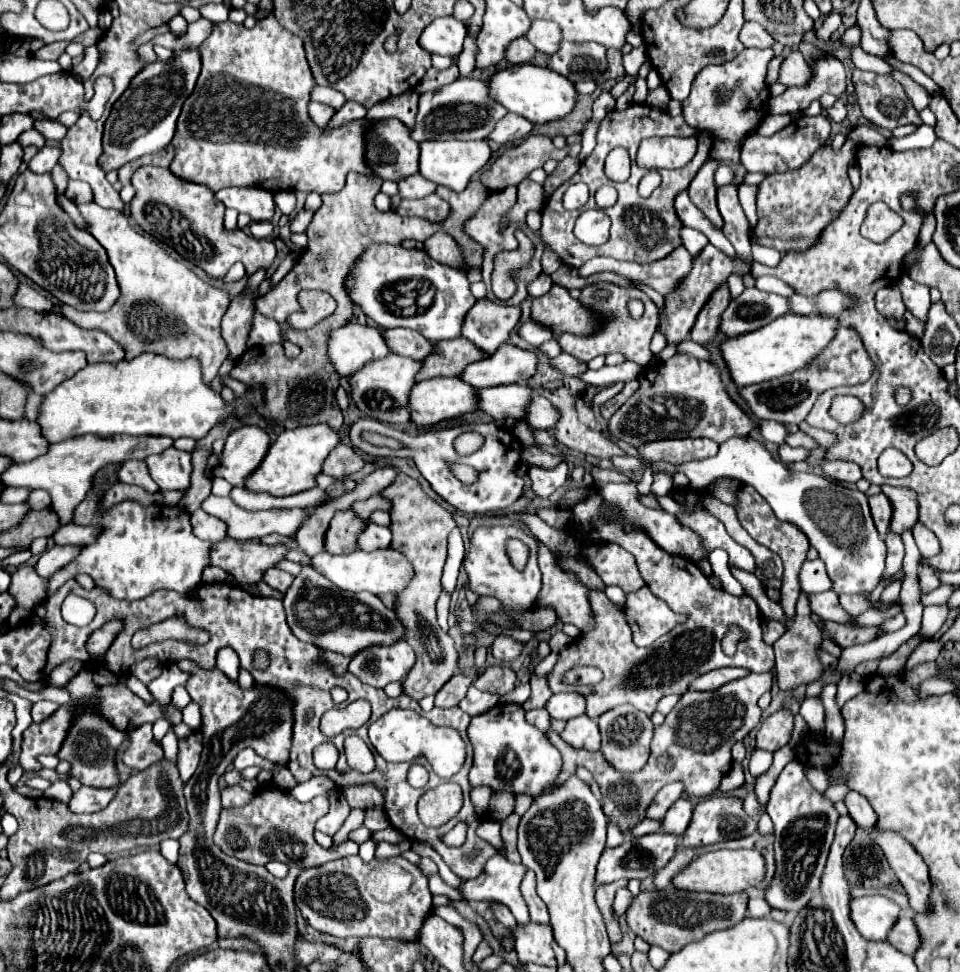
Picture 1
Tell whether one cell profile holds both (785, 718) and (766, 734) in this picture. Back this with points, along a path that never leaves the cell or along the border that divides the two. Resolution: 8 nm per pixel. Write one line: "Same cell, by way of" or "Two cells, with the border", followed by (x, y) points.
Same cell, by way of (775, 724)

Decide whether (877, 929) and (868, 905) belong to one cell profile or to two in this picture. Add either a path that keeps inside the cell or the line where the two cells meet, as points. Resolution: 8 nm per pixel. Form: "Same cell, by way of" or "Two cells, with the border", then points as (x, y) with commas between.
Same cell, by way of (872, 917)

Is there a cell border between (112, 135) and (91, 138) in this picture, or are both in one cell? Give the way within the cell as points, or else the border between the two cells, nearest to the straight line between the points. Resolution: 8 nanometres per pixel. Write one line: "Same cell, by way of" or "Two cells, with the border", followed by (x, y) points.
Two cells, with the border (106, 173), (104, 173), (103, 169), (98, 165), (98, 159), (101, 157), (101, 154), (103, 153), (102, 135), (105, 120), (107, 118)

